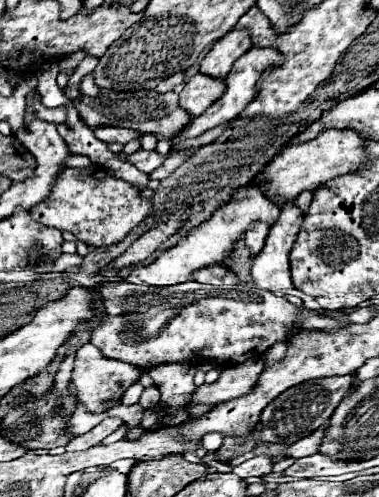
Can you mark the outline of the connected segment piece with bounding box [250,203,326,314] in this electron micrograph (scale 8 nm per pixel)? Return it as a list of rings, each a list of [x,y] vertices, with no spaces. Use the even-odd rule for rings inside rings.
[[[286,203],[282,207],[282,213],[278,217],[278,221],[270,227],[270,233],[268,233],[268,239],[262,247],[262,251],[254,257],[254,265],[252,265],[252,281],[258,289],[266,289],[278,297],[290,297],[290,295],[296,295],[296,297],[301,298],[305,307],[309,310],[313,310],[319,314],[326,312],[322,309],[316,300],[301,291],[296,291],[294,285],[292,285],[292,279],[290,279],[290,267],[288,267],[288,253],[294,245],[294,239],[300,231],[300,223],[302,223],[302,213],[292,205],[292,203]]]

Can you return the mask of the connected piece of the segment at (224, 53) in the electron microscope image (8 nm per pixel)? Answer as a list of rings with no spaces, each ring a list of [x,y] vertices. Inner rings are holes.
[[[230,31],[222,39],[214,43],[214,47],[206,53],[200,63],[200,73],[210,75],[214,79],[226,79],[234,61],[244,55],[252,47],[250,35],[244,31]]]

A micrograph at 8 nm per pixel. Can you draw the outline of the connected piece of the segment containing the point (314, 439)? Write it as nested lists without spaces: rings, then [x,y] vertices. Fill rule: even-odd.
[[[326,421],[318,431],[314,431],[314,435],[308,435],[306,439],[300,439],[298,443],[290,445],[290,447],[286,449],[286,455],[284,455],[284,457],[300,459],[300,457],[308,457],[308,455],[318,453],[318,447],[320,447],[320,441],[322,441],[322,435],[324,435],[326,425],[328,425],[328,421]]]

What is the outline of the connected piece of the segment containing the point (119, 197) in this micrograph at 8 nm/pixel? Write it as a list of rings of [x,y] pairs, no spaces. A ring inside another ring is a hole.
[[[66,167],[62,169],[62,175],[58,175],[52,193],[42,203],[34,205],[30,215],[42,225],[74,233],[76,239],[86,245],[108,247],[122,241],[138,223],[142,223],[150,209],[152,199],[142,197],[134,185],[112,177],[104,167]]]

